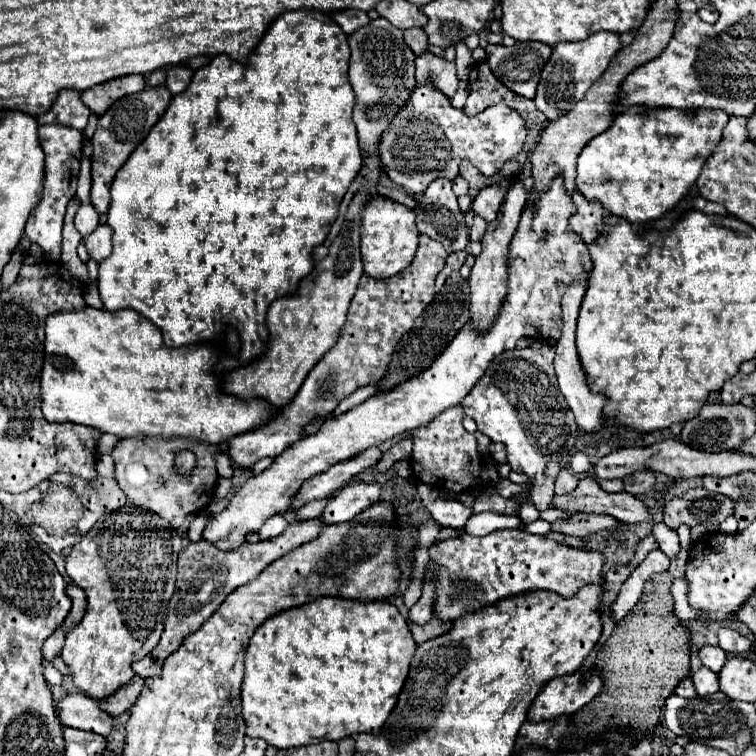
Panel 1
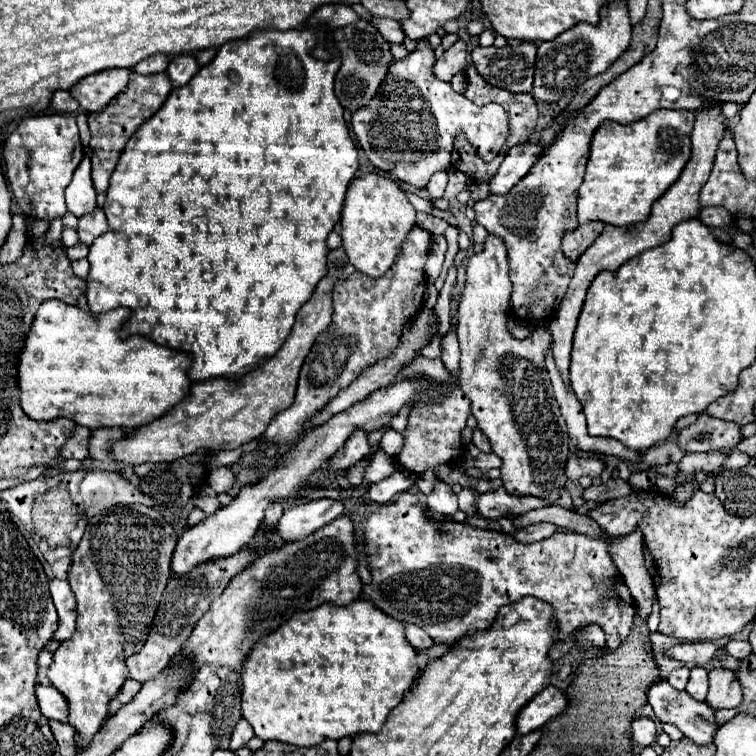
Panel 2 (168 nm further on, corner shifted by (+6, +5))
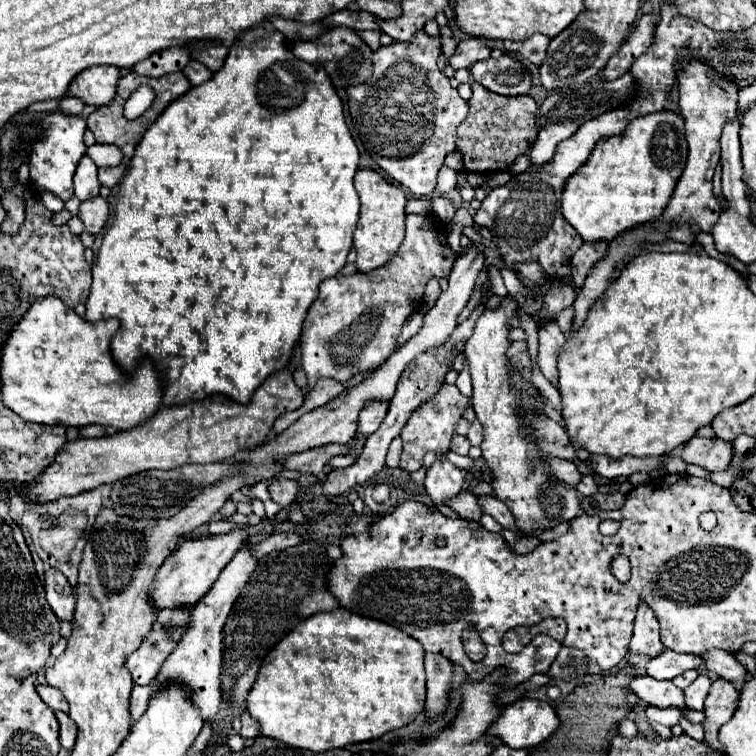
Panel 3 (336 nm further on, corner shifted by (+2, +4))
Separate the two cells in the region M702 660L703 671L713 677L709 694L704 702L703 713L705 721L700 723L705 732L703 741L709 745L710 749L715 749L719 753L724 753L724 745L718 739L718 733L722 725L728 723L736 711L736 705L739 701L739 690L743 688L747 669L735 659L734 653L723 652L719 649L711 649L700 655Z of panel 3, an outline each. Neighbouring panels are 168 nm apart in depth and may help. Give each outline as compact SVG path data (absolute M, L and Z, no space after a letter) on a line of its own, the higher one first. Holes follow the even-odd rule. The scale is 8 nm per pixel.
M711 649L700 655L700 658L705 673L709 673L713 678L721 678L729 681L737 690L743 688L748 671L735 659L734 653Z
M713 678L709 694L704 702L705 721L700 723L705 732L703 741L710 749L724 753L724 745L718 739L722 725L728 723L736 711L739 690L732 683L721 678Z

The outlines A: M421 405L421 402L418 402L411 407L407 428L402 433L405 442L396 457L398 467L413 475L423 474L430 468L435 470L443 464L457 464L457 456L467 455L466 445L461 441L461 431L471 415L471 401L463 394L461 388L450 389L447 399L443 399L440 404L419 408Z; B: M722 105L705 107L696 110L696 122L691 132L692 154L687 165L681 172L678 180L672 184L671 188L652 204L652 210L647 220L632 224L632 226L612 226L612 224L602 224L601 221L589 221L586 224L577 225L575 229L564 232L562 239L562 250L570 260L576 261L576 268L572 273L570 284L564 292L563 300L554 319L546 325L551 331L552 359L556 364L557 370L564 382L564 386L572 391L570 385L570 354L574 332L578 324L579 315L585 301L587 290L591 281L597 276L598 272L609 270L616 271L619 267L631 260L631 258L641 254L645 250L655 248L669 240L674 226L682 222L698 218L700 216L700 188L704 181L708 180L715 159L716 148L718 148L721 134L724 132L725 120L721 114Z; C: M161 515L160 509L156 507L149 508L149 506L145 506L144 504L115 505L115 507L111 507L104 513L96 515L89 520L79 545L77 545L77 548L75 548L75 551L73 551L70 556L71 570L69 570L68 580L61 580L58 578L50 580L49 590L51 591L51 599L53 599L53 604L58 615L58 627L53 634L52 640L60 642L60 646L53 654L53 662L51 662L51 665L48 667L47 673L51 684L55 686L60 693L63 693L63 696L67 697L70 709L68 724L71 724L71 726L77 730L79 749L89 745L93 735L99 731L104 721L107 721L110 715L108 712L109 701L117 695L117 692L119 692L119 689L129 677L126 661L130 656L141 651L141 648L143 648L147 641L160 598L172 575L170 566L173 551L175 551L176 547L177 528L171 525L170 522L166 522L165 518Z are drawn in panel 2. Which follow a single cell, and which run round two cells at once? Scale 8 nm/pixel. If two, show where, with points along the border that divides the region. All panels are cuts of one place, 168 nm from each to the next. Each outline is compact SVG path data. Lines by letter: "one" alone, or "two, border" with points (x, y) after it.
A: one
B: two, border (603, 224), (599, 235), (578, 256), (576, 261)
C: two, border (68, 580), (68, 584), (75, 596), (77, 614), (73, 633), (60, 642)

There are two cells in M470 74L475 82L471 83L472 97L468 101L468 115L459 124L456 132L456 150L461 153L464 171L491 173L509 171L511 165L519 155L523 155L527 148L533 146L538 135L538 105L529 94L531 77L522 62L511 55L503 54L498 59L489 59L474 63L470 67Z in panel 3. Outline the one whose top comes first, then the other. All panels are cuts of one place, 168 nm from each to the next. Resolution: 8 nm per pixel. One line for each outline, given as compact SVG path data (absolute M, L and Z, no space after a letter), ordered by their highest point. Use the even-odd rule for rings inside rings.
M503 54L498 59L489 56L474 63L470 71L476 83L498 95L527 95L531 89L529 71L511 55Z
M470 84L472 97L468 115L456 132L456 150L461 153L464 171L491 173L509 171L519 155L533 146L538 135L538 105L530 95L506 96L495 94L483 85Z

